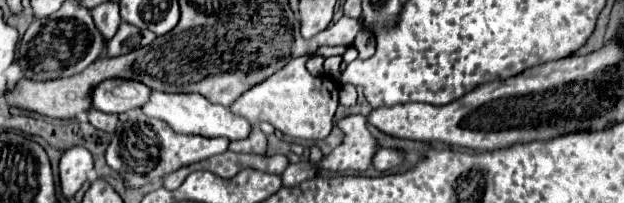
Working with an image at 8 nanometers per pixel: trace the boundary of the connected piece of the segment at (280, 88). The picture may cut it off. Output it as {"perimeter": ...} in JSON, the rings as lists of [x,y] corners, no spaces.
{"perimeter":[[[305,56],[293,58],[289,64],[285,64],[281,70],[277,70],[267,80],[259,82],[251,90],[247,90],[237,102],[231,104],[231,112],[237,116],[247,118],[253,126],[267,120],[277,130],[281,130],[285,136],[293,140],[323,140],[329,136],[333,128],[333,116],[339,106],[339,84],[323,74],[323,76],[311,76],[305,68]]]}

